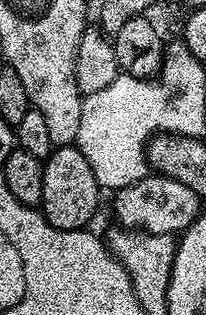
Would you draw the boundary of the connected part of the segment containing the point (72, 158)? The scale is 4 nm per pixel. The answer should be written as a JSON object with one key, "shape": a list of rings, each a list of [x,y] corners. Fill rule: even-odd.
{"shape":[[[78,145],[56,146],[51,151],[51,155],[43,162],[43,199],[41,203],[41,213],[53,228],[62,230],[81,230],[90,227],[91,217],[95,214],[95,209],[99,206],[99,182],[95,179],[95,170],[91,167],[92,159],[86,153],[82,154],[78,150]]]}

